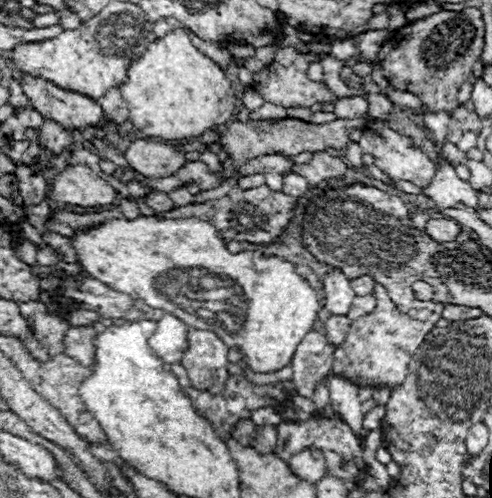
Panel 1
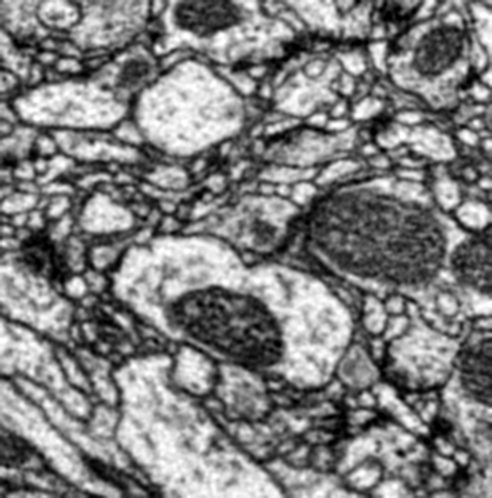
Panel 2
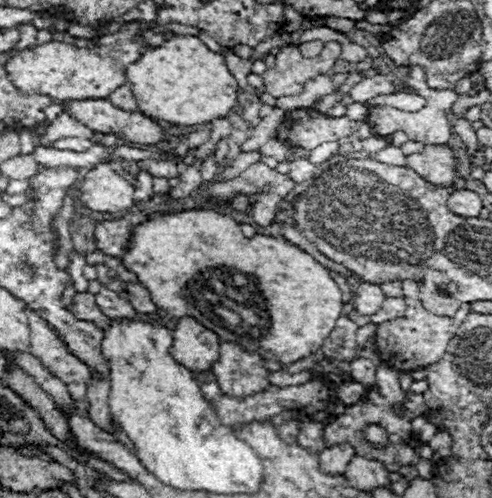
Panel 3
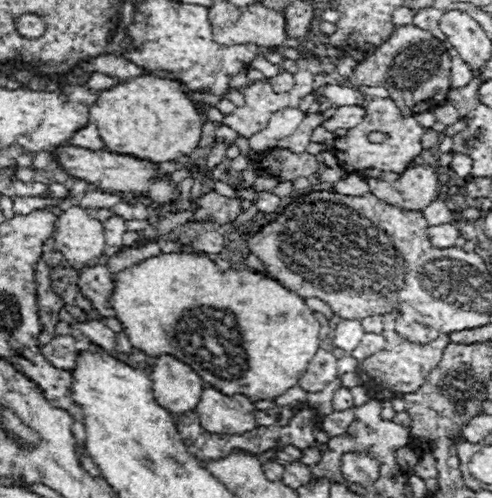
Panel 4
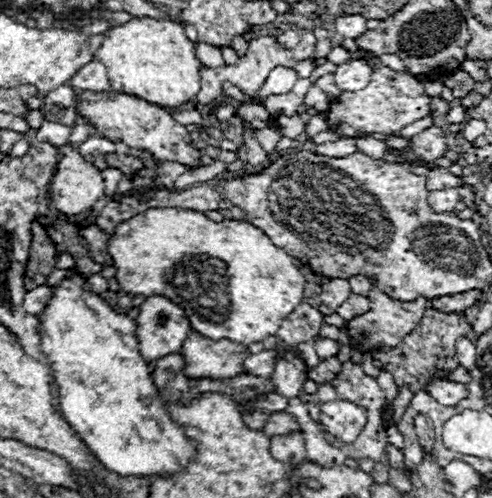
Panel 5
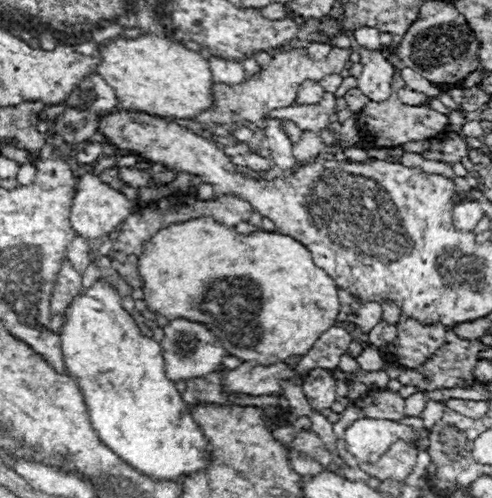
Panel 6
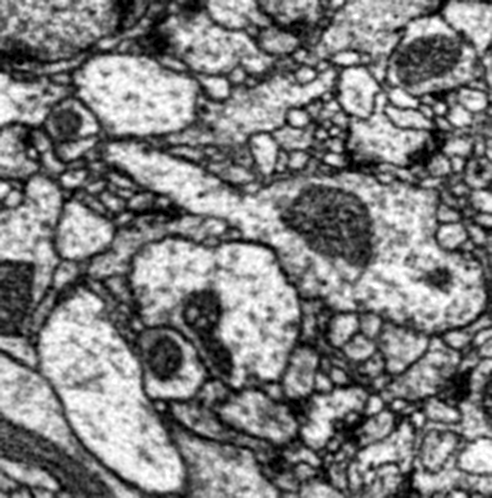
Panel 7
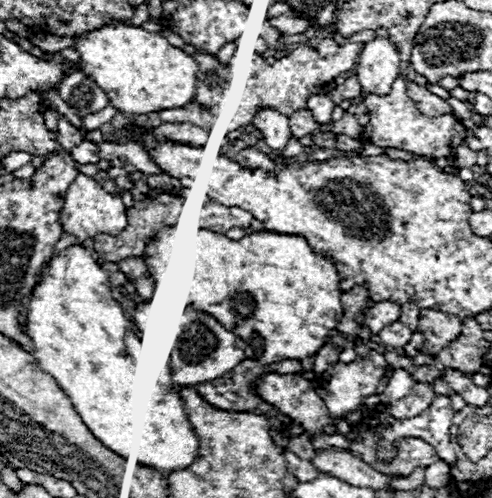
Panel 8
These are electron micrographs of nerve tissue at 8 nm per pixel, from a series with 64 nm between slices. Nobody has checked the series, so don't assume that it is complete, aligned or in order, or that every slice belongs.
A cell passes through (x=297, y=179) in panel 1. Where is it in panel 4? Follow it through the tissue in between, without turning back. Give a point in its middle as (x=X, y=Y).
(x=268, y=203)

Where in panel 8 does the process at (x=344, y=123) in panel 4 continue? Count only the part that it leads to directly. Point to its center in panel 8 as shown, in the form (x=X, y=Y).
(x=379, y=64)

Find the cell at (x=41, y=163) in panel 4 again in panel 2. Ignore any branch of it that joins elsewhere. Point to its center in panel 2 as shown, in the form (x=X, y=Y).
(x=59, y=165)

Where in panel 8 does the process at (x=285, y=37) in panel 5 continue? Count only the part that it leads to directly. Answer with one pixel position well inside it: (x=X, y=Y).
(x=329, y=47)

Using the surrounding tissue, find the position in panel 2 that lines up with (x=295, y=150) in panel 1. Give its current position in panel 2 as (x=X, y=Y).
(x=310, y=161)

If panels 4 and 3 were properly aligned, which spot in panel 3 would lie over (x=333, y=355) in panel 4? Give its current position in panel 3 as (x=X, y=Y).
(x=355, y=320)

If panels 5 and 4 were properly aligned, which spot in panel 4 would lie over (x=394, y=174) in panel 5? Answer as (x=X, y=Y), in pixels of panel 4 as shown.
(x=397, y=211)

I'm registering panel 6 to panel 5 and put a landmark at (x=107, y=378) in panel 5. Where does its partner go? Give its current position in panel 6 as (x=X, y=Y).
(x=139, y=396)

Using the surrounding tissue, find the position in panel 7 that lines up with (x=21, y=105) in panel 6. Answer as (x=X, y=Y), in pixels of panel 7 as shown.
(x=7, y=132)

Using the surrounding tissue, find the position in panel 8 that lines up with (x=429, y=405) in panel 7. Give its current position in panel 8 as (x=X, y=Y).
(x=467, y=392)

